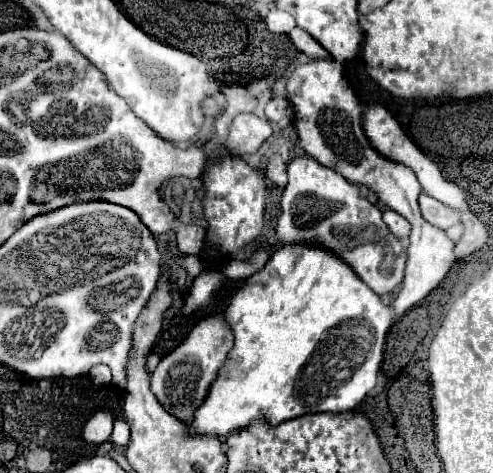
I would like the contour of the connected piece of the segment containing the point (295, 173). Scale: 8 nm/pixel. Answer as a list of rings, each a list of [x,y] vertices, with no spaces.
[[[306,154],[294,156],[288,164],[288,186],[280,204],[282,214],[276,228],[280,244],[314,240],[326,246],[344,258],[380,296],[392,292],[402,282],[406,252],[400,240],[394,238],[382,222],[380,208],[360,198],[358,188],[338,172],[318,164]]]

